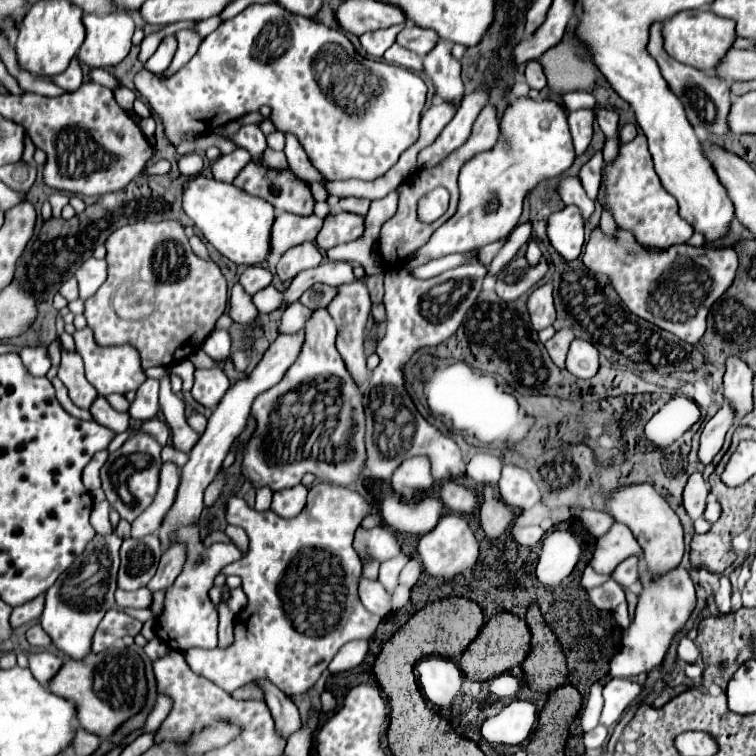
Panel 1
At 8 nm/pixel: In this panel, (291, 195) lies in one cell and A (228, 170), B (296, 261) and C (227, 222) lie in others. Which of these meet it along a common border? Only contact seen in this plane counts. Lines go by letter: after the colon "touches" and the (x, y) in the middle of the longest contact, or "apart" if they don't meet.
A: touches (240, 170)
B: apart
C: touches (256, 195)

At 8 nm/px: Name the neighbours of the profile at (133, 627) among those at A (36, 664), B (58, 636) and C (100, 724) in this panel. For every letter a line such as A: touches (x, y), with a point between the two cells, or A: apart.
A: apart
B: touches (98, 626)
C: touches (106, 648)

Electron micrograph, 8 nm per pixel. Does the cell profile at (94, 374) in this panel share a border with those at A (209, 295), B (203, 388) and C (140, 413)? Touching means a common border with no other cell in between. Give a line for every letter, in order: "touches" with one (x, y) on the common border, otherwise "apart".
A: touches (117, 345)
B: apart
C: touches (142, 384)

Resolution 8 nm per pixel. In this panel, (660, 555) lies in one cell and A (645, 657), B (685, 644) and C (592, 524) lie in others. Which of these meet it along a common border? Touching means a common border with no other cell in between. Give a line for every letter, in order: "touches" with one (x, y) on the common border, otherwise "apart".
A: touches (665, 573)
B: apart
C: touches (610, 515)

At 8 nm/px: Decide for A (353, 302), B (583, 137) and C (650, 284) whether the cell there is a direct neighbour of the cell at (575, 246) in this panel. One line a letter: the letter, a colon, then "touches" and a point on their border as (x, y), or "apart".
A: apart
B: apart
C: touches (582, 248)

